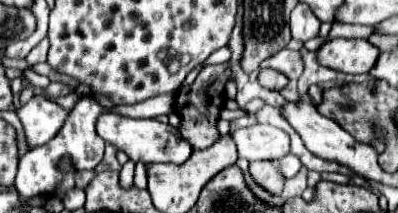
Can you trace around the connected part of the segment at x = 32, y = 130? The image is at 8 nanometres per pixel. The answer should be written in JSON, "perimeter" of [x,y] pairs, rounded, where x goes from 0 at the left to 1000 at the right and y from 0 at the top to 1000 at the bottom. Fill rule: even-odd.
{"perimeter":[[[95,446],[80,455],[45,521],[45,549],[60,577],[75,690],[121,671],[146,624],[146,606],[156,606],[171,531],[176,512],[161,512],[126,465],[111,465]]]}

